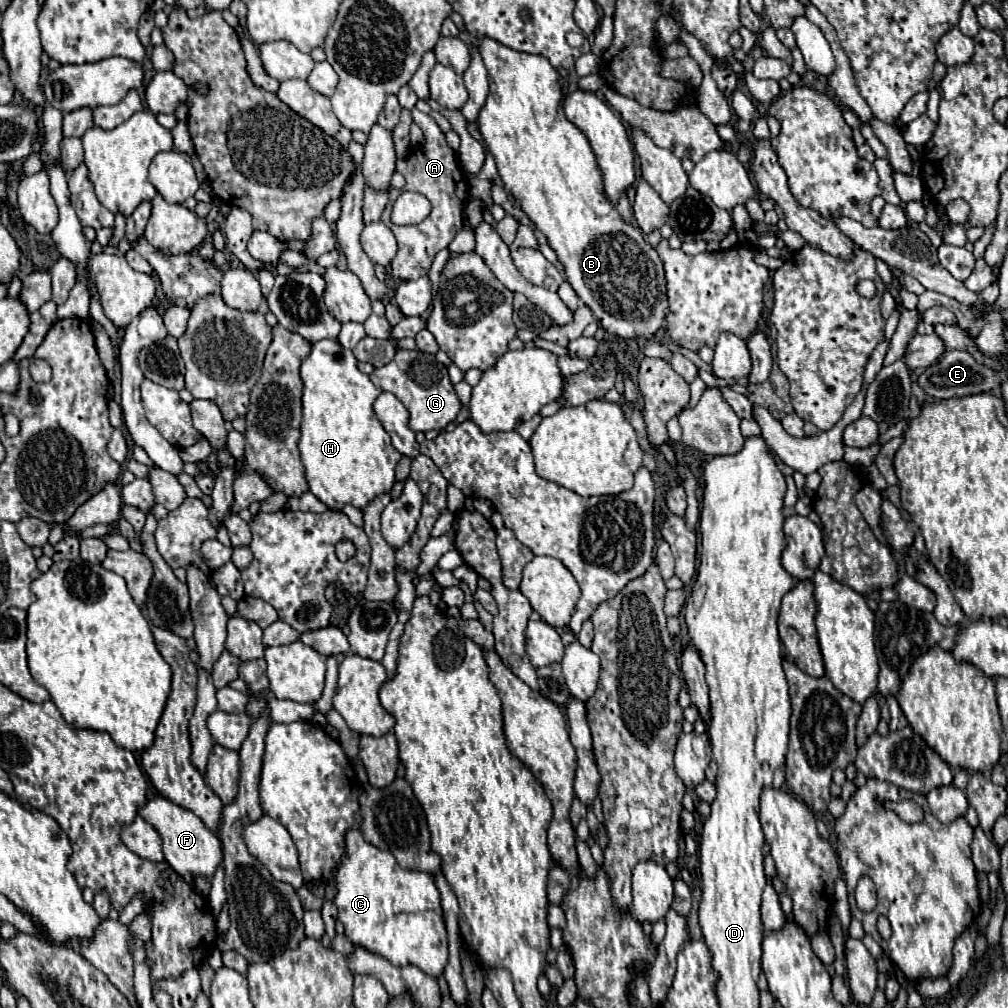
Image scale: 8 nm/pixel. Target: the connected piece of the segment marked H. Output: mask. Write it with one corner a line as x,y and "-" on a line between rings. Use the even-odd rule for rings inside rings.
321,339
311,345
309,357
301,363
301,379
303,421
299,451
307,469
309,491
329,509
341,509
345,503
363,509
375,495
393,487
395,465
401,459
373,411
381,389
357,369
353,351
345,349
337,339

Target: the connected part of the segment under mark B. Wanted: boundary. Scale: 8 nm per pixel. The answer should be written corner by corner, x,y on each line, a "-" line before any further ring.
489,37
481,41
479,53
489,71
489,97
479,113
477,125
489,153
495,157
497,171
507,191
519,201
523,213
535,223
535,227
547,235
549,245
565,265
567,281
599,319
603,329
623,339
651,339
659,327
663,327
667,313
665,271
661,259
645,241
643,233
633,225
623,223
617,209
605,199
601,189
601,171
597,169
591,145
563,113
559,73
545,57
519,53

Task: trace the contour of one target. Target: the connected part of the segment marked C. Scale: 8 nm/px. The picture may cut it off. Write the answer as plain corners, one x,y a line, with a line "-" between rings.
351,829
345,837
345,855
337,867
337,895
333,899
339,909
339,921
345,925
345,935
363,949
385,957
393,965
415,965
431,977
441,977
449,961
449,943
447,929
443,921
443,911
439,905
439,893
433,883
433,877
423,871
401,869
395,857
389,851
381,851
371,843
365,843
361,831

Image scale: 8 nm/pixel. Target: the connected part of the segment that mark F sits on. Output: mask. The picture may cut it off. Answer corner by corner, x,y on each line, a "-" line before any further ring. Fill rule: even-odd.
153,795
147,799
143,807
139,807
139,815
155,827
163,841
163,855
165,861
187,881
193,883
195,877
205,875
211,877
215,873
215,867
223,861
223,851
221,851
221,841
219,837
205,827
205,823
189,809
179,807
171,803
163,795

